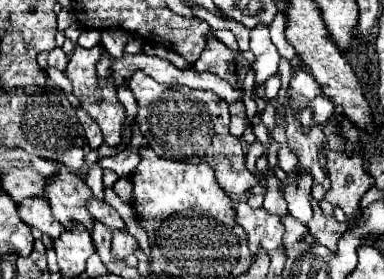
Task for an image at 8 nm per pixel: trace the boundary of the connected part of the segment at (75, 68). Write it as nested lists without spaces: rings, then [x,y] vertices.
[[[76,46],[72,56],[70,56],[70,62],[68,62],[68,68],[64,70],[64,74],[70,78],[72,82],[72,88],[74,88],[74,94],[76,98],[80,100],[80,106],[98,122],[98,126],[102,128],[102,136],[104,136],[104,142],[108,146],[118,146],[120,144],[120,124],[124,124],[124,106],[120,104],[118,96],[116,96],[116,84],[114,84],[114,78],[112,74],[108,74],[106,78],[100,78],[96,74],[96,64],[100,62],[100,58],[104,56],[104,48],[102,46],[94,46],[94,48],[82,48],[82,46]]]

